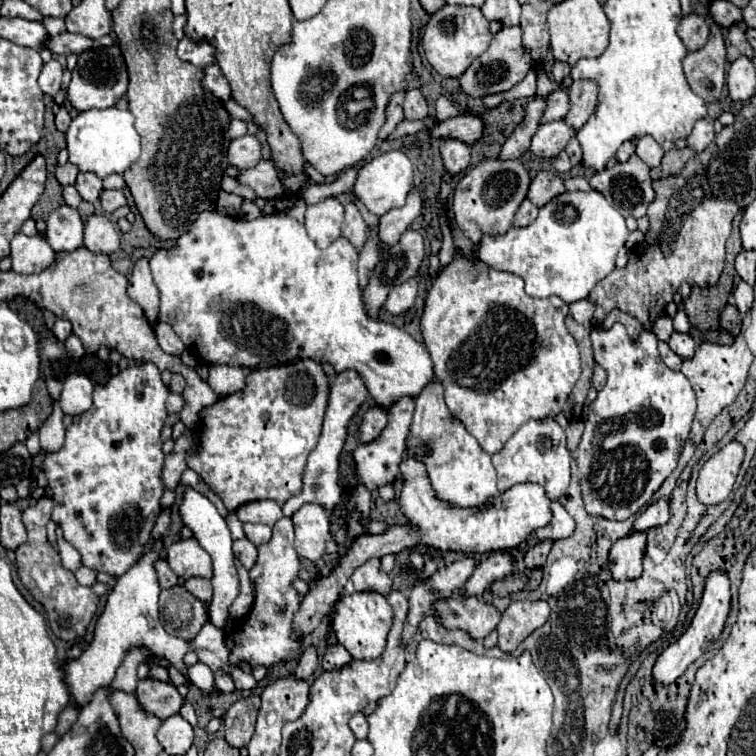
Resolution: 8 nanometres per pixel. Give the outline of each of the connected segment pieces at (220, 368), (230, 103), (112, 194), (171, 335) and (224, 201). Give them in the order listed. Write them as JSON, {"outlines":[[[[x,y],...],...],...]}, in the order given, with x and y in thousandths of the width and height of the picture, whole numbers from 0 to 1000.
{"outlines":[[[[278,483],[278,512],[288,525],[299,525],[304,520],[312,520],[323,515],[325,507],[325,491],[307,483]]],[[[302,131],[302,134],[296,134],[296,142],[302,144],[302,152],[307,155],[307,157],[320,157],[320,160],[333,160],[333,152],[323,144],[323,142],[317,142],[310,131]]],[[[135,253],[132,258],[132,269],[135,269],[135,276],[138,282],[151,282],[156,274],[167,271],[167,261],[161,253]]],[[[209,427],[204,438],[206,438],[206,446],[209,446],[209,454],[212,454],[214,464],[220,464],[220,467],[225,467],[225,470],[241,470],[241,467],[243,467],[243,454],[241,454],[238,446],[228,438],[225,430]]],[[[291,253],[291,261],[288,261],[288,271],[286,271],[286,279],[288,282],[296,282],[296,284],[304,284],[310,287],[317,276],[317,271],[323,269],[323,261],[312,258],[312,255],[299,255],[299,253]]]]}

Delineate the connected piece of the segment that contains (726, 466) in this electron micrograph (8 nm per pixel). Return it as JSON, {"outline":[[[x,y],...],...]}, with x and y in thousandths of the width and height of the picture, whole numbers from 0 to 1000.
{"outline":[[[966,583],[929,615],[921,636],[921,655],[931,668],[952,665],[968,652],[981,607],[984,591],[976,583]]]}

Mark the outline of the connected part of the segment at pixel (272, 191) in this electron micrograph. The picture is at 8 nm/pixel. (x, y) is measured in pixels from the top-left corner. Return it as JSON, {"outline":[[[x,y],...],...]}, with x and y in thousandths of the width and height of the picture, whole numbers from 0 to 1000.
{"outline":[[[344,213],[333,224],[317,226],[312,239],[317,245],[331,247],[339,255],[339,261],[344,261],[344,263],[360,263],[378,253],[368,237],[368,229],[365,229],[365,221],[360,213]]]}

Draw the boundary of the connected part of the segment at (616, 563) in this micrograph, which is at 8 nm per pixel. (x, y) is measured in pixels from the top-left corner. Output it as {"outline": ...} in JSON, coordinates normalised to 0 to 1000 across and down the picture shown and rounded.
{"outline":[[[833,705],[831,710],[810,718],[810,726],[804,731],[804,750],[810,755],[812,769],[844,766],[849,761],[852,724],[854,724],[852,705]]]}

